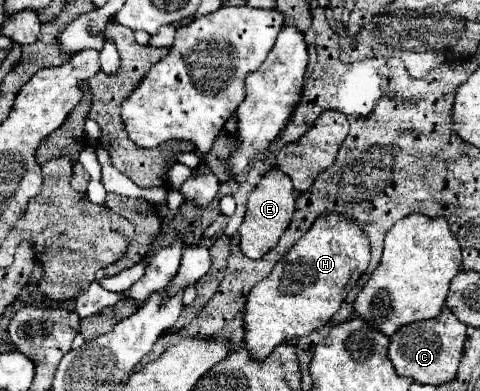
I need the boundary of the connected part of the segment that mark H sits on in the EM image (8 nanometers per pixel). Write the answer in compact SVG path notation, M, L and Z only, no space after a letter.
M339 214L319 216L307 234L287 252L283 260L275 264L271 274L253 286L245 306L245 348L249 348L255 360L265 360L275 346L293 338L307 336L309 332L325 326L333 314L341 308L349 290L357 284L371 260L371 246L367 234L353 220Z

